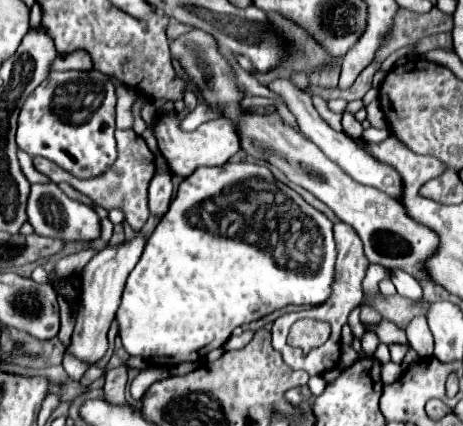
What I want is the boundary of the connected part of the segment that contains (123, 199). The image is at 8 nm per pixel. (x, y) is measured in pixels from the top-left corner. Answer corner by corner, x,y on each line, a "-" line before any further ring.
132,129
128,131
116,131
116,142
118,159
114,163
114,167
110,167
110,171
98,179
90,179
90,181
82,181
82,179
72,179
72,175
68,171
58,169
58,165
52,165
48,159
42,157
34,157
34,169
44,173
46,177
50,177
54,183
68,183
70,187
78,189
80,193
88,195
96,205
104,207
104,209
114,209
114,207
122,207
126,209
126,217
128,217
128,225
134,231
140,231
142,225
148,219
148,207
146,207
146,199
148,199
148,186
151,178
147,178
146,170
146,141
142,137
138,137

